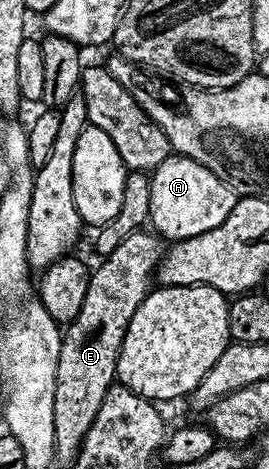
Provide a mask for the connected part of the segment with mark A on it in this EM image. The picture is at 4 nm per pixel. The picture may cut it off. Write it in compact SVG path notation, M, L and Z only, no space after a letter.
M171 153L152 172L150 188L152 205L148 223L166 241L196 237L200 233L208 233L208 229L216 229L216 225L220 225L224 217L232 213L236 202L234 190L224 181L220 181L216 173L177 153Z

